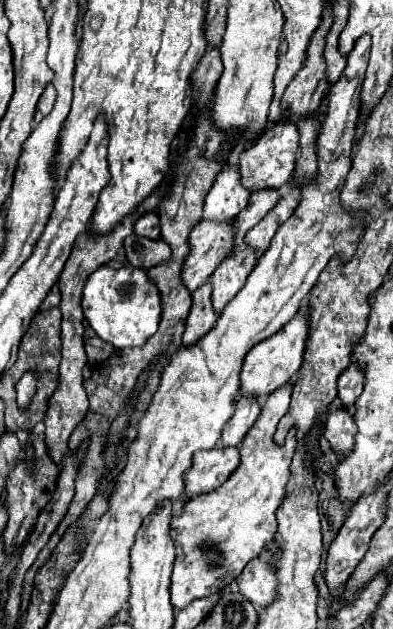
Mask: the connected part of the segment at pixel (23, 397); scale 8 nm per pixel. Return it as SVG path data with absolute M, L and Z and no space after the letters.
M25 372L23 378L19 380L19 384L17 384L17 406L21 408L21 412L25 412L25 408L29 408L29 402L33 398L33 394L37 392L35 384L37 384L35 372Z

